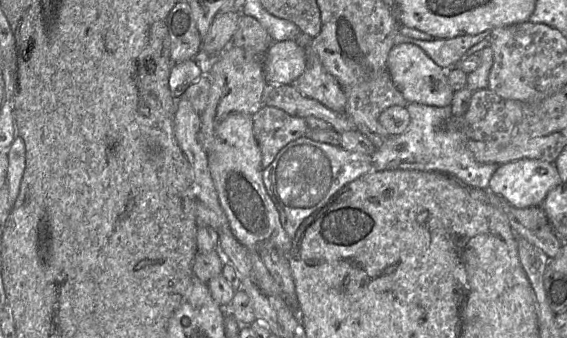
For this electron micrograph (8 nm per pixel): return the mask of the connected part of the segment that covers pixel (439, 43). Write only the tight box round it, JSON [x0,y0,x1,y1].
[393,31,489,70]

